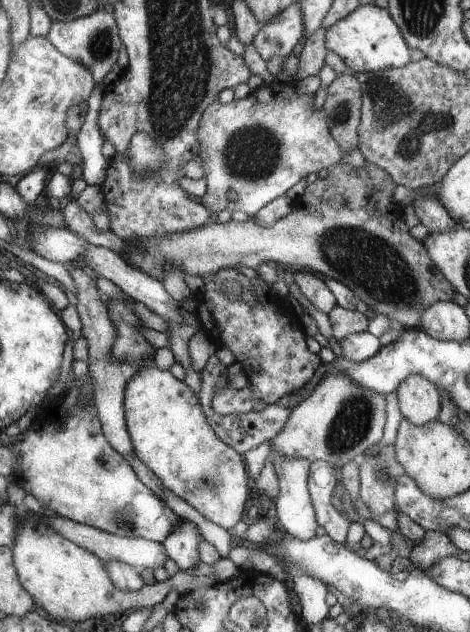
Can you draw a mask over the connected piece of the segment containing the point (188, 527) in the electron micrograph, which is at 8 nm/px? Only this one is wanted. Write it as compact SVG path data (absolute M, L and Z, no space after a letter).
M180 515L178 517L180 523L172 529L171 535L164 539L162 545L167 557L178 565L180 572L185 572L200 563L198 545L203 537L196 523Z

